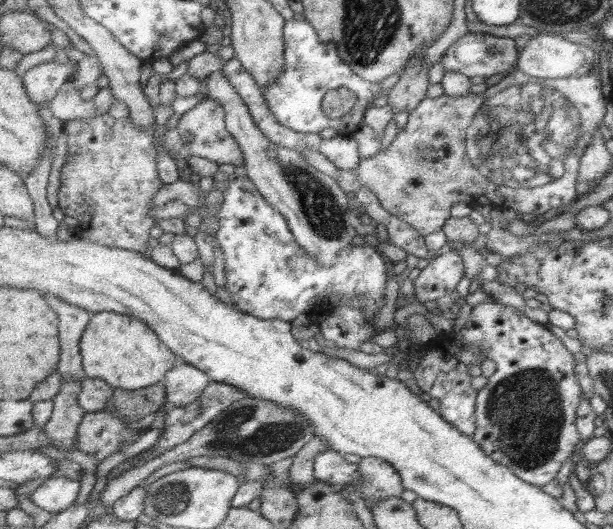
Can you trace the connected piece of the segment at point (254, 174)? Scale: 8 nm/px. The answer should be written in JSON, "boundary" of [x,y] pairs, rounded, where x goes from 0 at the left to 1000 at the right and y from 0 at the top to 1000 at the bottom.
{"boundary":[[[362,134],[344,138],[334,151],[334,163],[338,181],[364,198],[369,240],[401,291],[403,333],[421,352],[439,386],[467,410],[488,465],[512,482],[530,507],[540,507],[551,480],[576,461],[576,450],[582,446],[581,401],[571,389],[573,374],[545,335],[504,310],[488,285],[440,263],[414,231],[408,204]]]}

